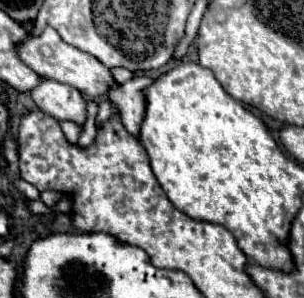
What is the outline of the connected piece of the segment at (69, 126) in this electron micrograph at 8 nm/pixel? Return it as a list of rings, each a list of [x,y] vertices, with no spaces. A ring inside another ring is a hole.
[[[61,121],[60,127],[63,133],[66,135],[68,141],[70,141],[70,143],[77,144],[77,141],[83,132],[83,128],[72,121]]]

